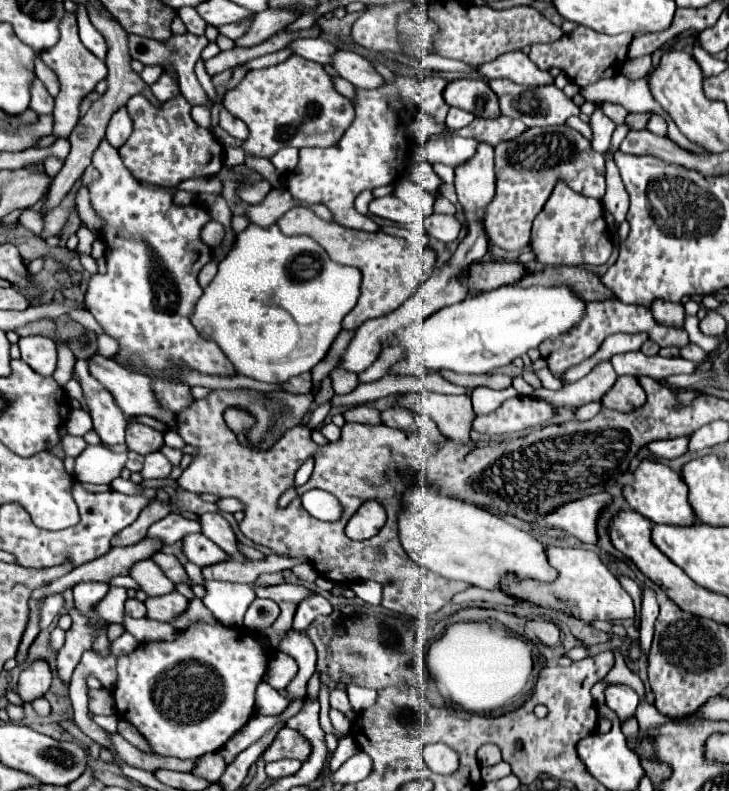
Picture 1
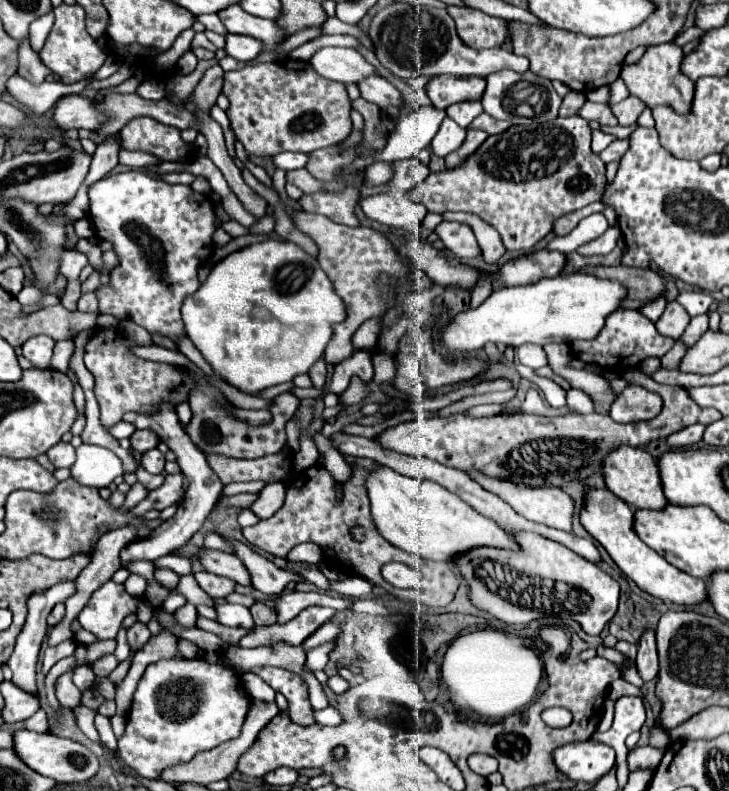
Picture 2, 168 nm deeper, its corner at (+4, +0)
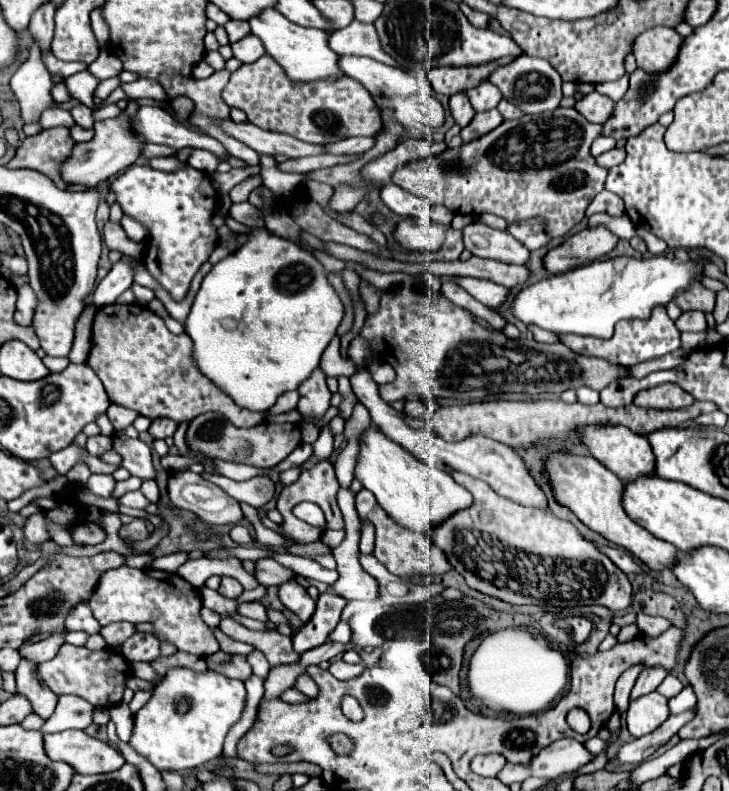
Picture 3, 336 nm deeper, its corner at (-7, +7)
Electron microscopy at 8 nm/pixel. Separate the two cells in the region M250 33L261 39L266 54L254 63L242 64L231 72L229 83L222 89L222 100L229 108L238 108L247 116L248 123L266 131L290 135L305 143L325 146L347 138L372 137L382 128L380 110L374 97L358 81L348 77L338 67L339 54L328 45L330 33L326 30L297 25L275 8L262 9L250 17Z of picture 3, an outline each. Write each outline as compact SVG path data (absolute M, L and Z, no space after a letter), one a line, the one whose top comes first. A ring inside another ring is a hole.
M275 8L262 9L257 16L250 17L250 33L261 39L266 54L282 67L288 79L295 82L333 80L343 76L338 67L339 54L328 45L330 33L326 30L297 25L285 18Z
M268 54L231 72L229 83L222 89L222 100L229 108L241 109L248 123L322 146L347 138L375 138L382 120L373 98L363 85L345 74L333 80L292 81Z

